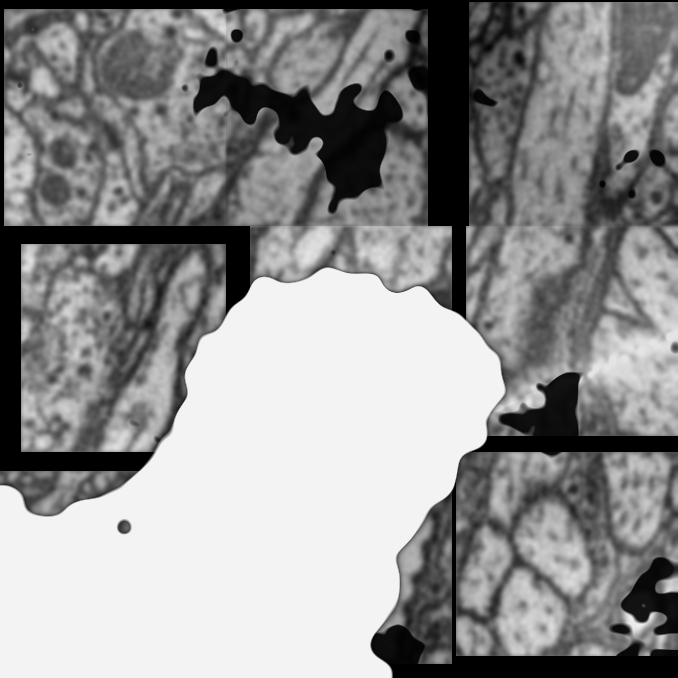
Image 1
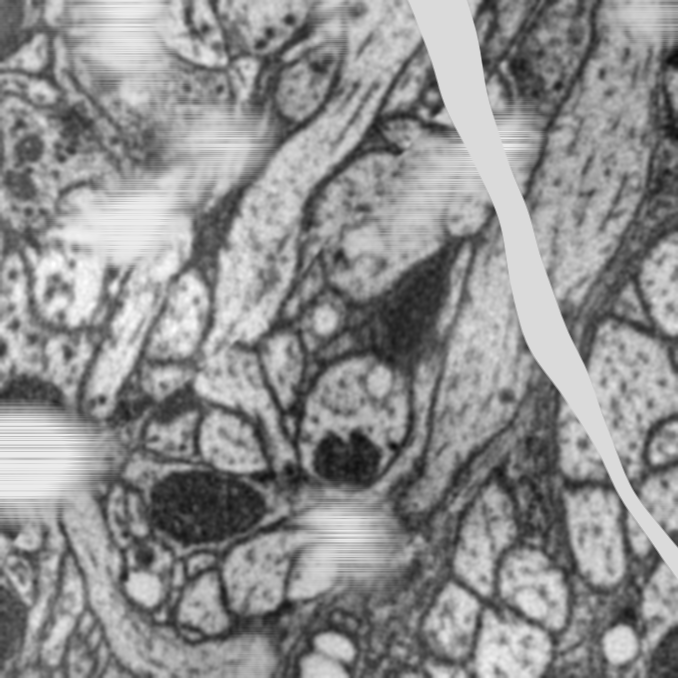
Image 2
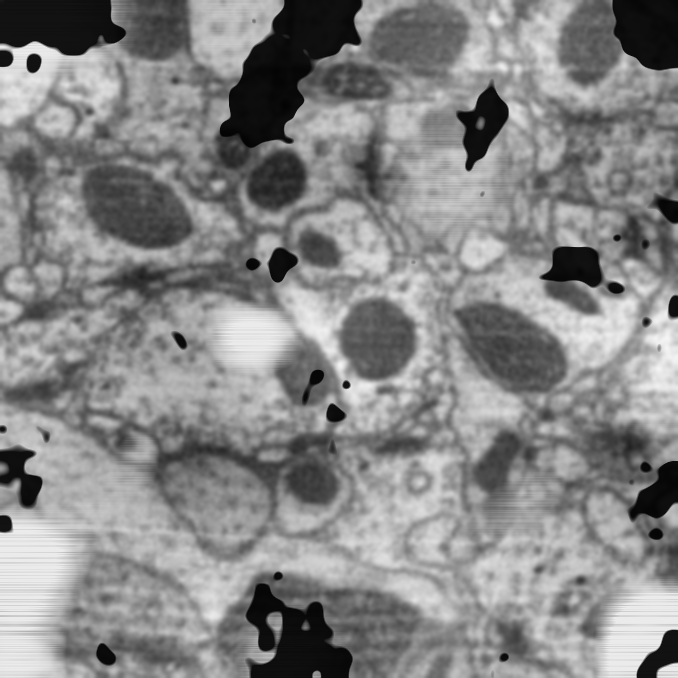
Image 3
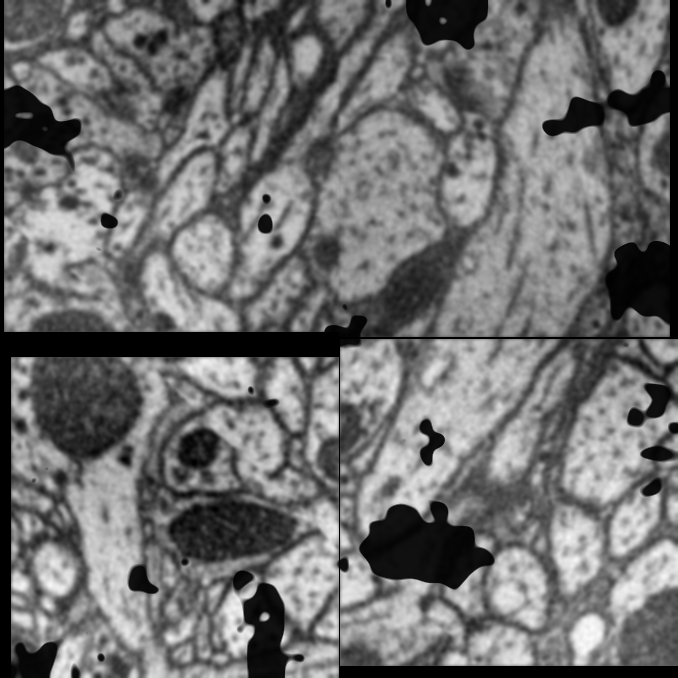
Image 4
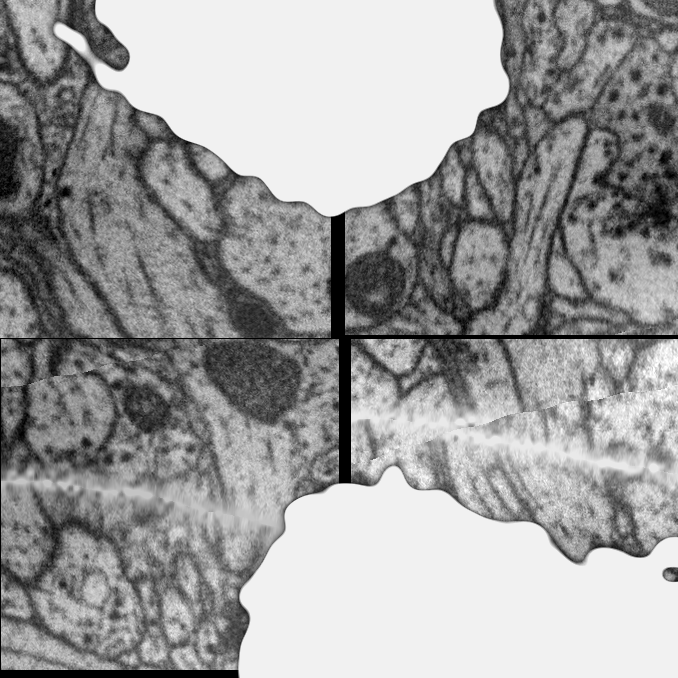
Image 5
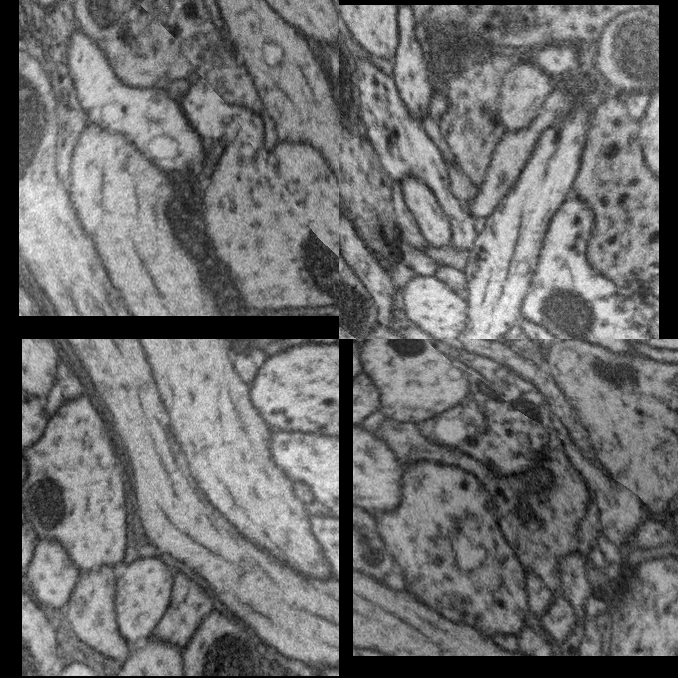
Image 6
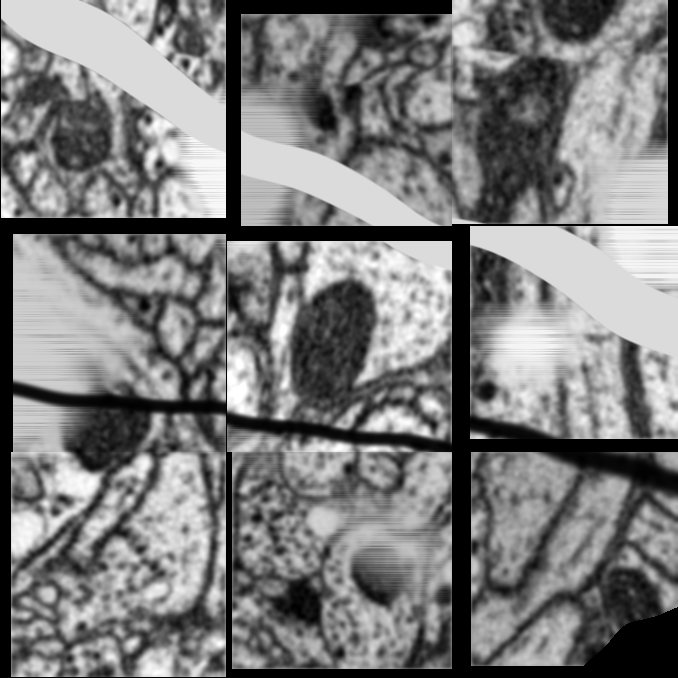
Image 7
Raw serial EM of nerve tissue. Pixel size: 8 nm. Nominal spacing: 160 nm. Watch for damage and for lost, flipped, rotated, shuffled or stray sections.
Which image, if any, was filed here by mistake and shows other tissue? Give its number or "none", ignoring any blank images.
3

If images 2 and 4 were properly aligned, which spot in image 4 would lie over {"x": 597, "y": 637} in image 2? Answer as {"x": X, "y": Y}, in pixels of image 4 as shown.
{"x": 571, "y": 609}

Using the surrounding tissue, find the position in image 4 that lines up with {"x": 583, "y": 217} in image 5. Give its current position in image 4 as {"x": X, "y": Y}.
{"x": 97, "y": 203}

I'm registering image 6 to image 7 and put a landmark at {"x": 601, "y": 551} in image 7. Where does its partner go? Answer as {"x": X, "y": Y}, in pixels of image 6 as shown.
{"x": 240, "y": 621}

